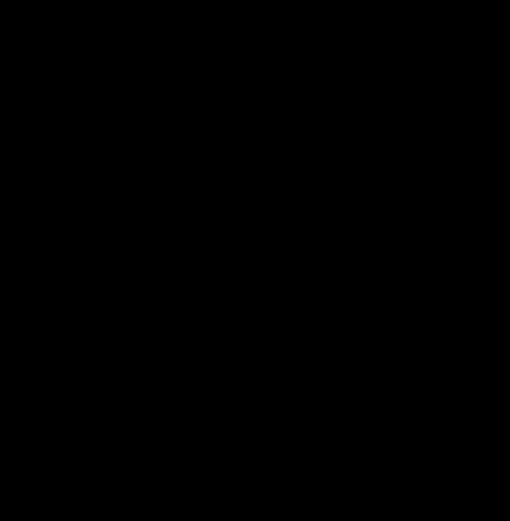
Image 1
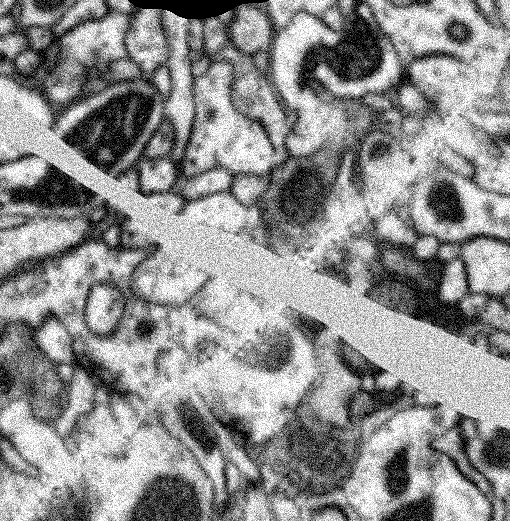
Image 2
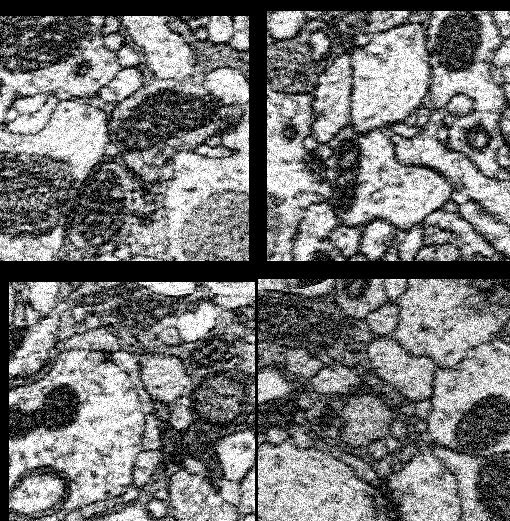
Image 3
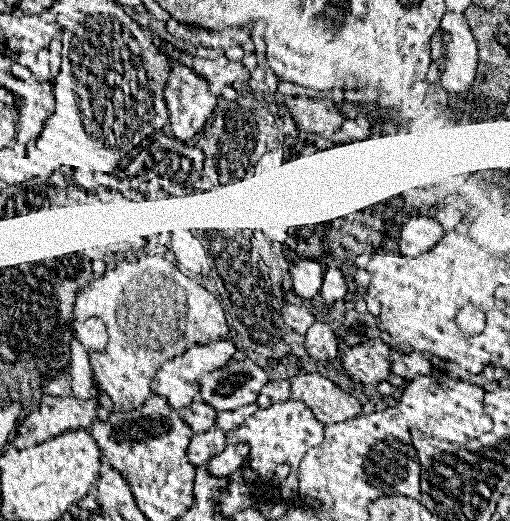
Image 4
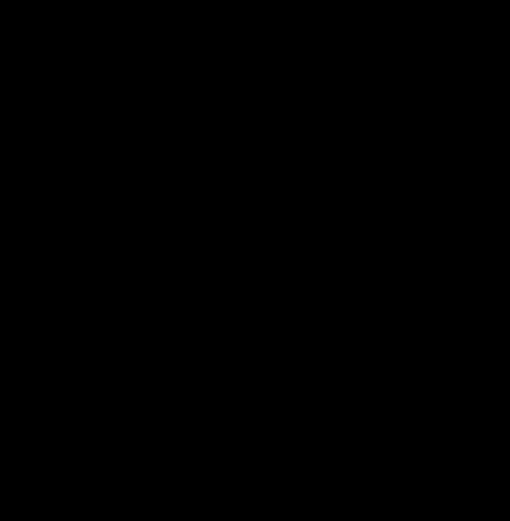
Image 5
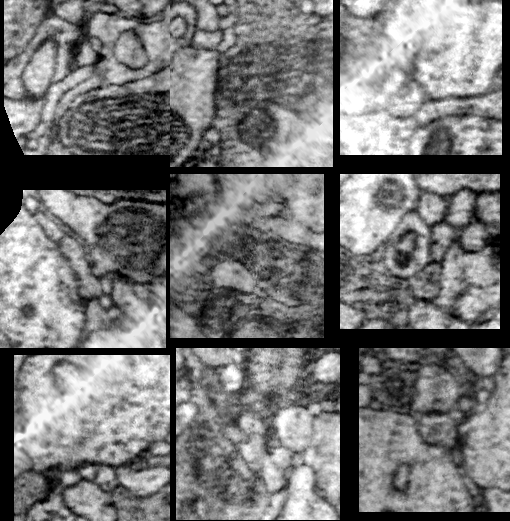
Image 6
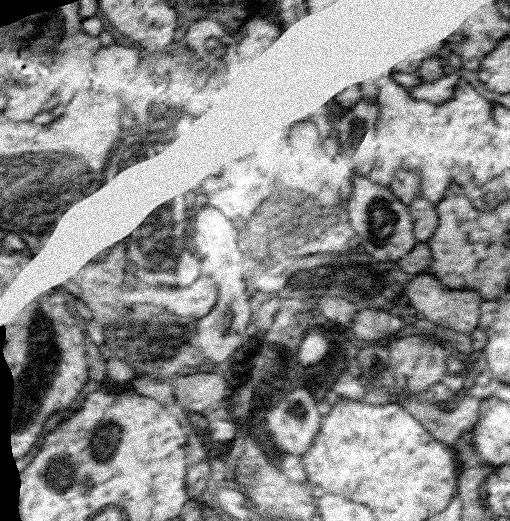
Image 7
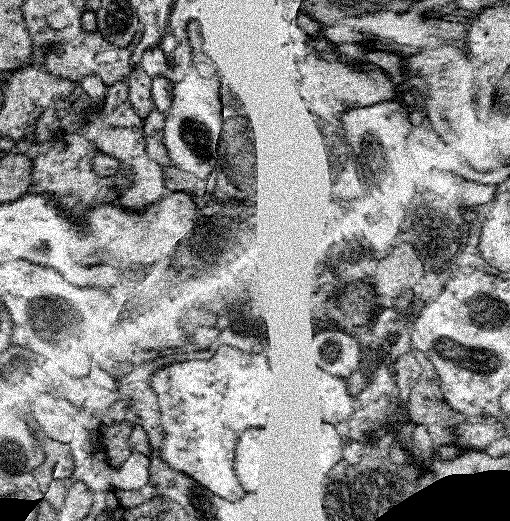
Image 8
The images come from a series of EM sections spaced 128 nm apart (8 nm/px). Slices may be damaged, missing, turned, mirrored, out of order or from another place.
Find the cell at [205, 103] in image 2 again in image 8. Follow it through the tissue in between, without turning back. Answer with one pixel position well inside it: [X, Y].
[61, 163]

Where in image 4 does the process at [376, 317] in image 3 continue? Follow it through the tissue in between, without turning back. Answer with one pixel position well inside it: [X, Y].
[275, 392]

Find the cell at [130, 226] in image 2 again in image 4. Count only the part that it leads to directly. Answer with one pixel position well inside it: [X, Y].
[202, 419]

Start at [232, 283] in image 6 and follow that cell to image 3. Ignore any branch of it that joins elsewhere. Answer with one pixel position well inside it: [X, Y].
[193, 325]

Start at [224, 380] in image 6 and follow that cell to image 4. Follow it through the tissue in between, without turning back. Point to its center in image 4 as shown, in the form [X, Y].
[358, 129]

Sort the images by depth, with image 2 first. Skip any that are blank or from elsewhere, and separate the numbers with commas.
2, 8, 7, 3, 4, 6

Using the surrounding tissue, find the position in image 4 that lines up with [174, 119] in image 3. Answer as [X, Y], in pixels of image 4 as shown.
[29, 288]

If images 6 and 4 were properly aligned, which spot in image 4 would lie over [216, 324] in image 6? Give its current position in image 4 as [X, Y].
[325, 140]

